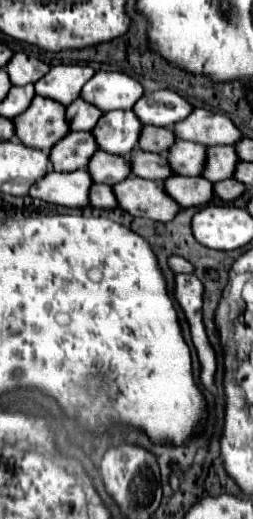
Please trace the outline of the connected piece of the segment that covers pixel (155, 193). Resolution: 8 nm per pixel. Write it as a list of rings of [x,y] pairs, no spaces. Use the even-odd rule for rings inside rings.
[[[131,176],[115,186],[119,206],[133,216],[151,218],[157,222],[169,222],[181,210],[181,206],[165,192],[163,182]]]

